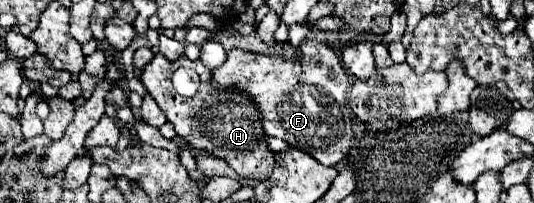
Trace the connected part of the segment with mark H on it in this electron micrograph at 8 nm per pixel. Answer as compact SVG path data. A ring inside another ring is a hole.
M157 53L153 61L143 69L141 73L141 83L147 87L149 95L157 101L165 117L175 125L177 137L183 139L189 149L193 151L205 151L207 155L217 155L223 161L227 161L239 175L247 179L267 179L277 161L269 145L265 143L267 135L263 131L263 121L261 121L261 111L255 101L251 101L243 91L233 89L233 87L215 87L213 85L213 71L207 69L201 59L189 61L185 55L181 55L175 61L169 61L163 53ZM179 67L191 67L193 71L199 73L201 85L197 95L193 97L181 97L175 93L171 85L171 75Z

